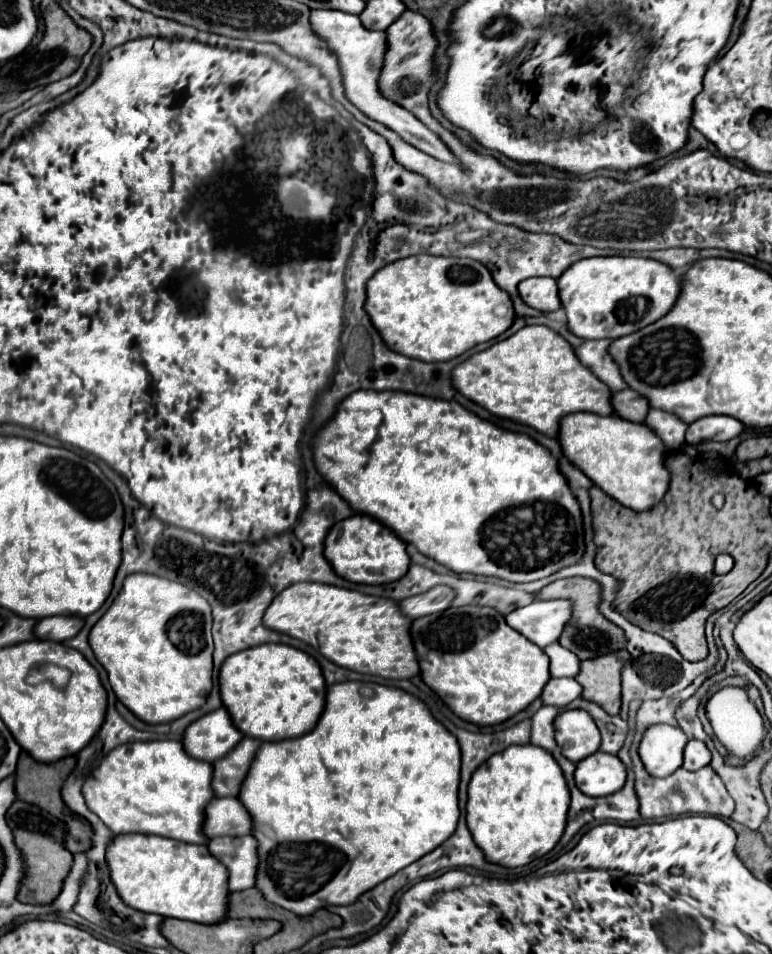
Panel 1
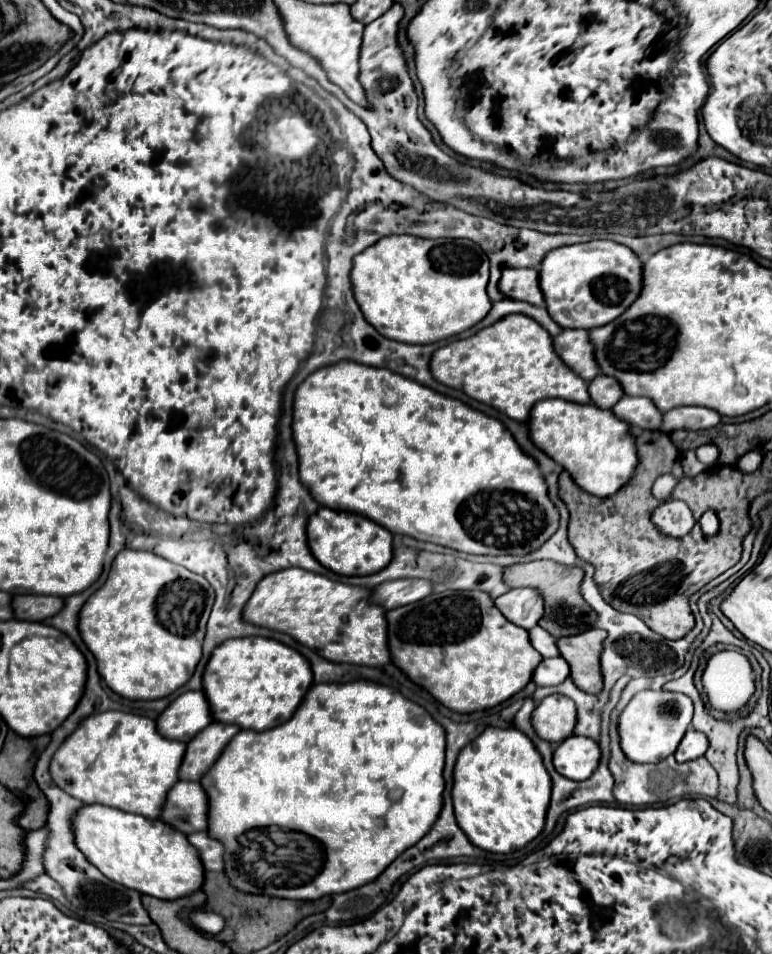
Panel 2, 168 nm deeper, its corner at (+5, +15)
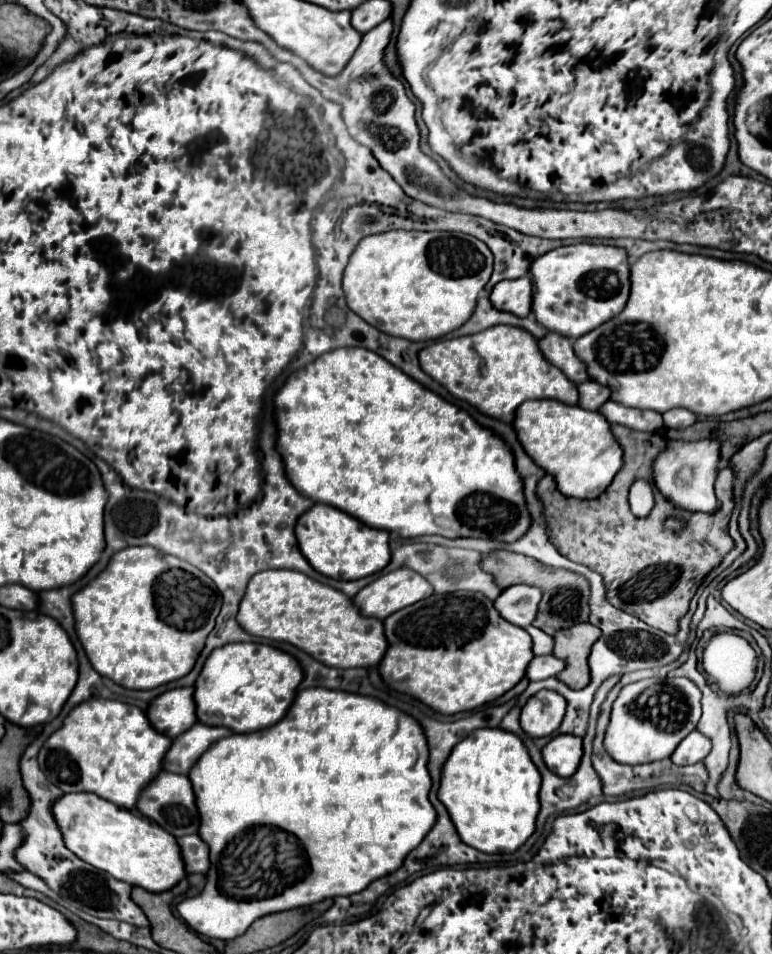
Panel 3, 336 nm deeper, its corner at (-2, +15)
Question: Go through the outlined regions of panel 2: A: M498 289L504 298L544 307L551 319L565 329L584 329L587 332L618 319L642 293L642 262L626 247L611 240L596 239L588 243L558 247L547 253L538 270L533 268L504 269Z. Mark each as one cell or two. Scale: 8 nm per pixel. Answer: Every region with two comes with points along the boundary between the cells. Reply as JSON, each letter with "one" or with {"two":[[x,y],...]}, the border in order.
{"A":{"two":[[538,270],[538,284],[542,292],[544,306]]}}

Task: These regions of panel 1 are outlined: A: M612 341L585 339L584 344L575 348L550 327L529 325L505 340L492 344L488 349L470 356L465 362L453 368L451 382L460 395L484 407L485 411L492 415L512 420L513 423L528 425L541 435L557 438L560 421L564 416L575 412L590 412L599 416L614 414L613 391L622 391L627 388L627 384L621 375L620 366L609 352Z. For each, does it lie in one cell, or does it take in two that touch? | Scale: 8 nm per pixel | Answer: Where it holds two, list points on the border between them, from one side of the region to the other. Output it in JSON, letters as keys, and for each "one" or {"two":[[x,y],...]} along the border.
{"A":{"two":[[575,348],[576,357],[612,391]]}}

